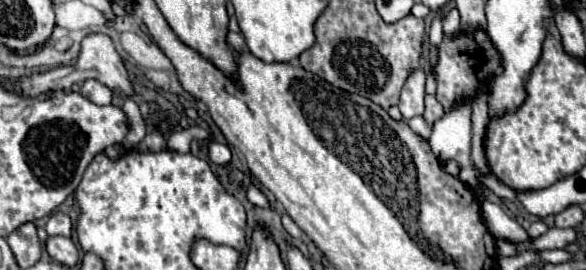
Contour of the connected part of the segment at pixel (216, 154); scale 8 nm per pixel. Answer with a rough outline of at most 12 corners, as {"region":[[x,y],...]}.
{"region":[[212,142],[208,158],[214,164],[230,162],[230,148],[226,144]]}

